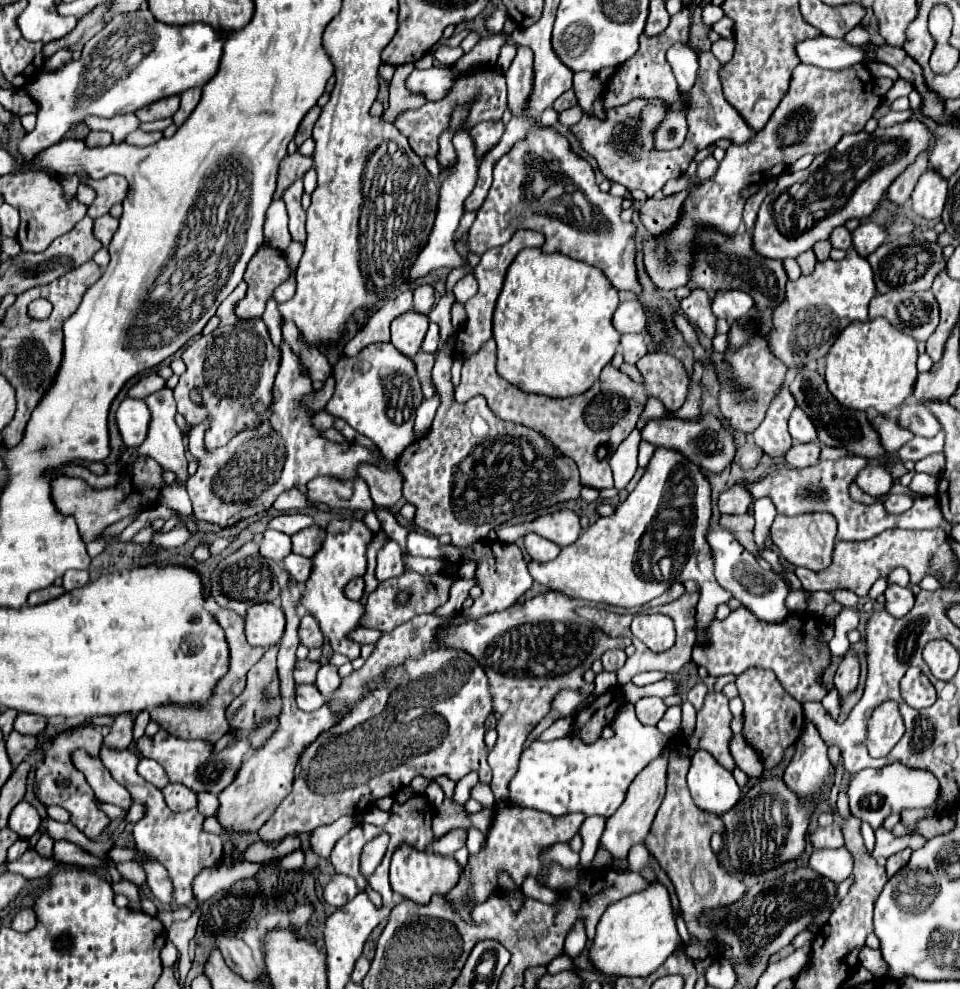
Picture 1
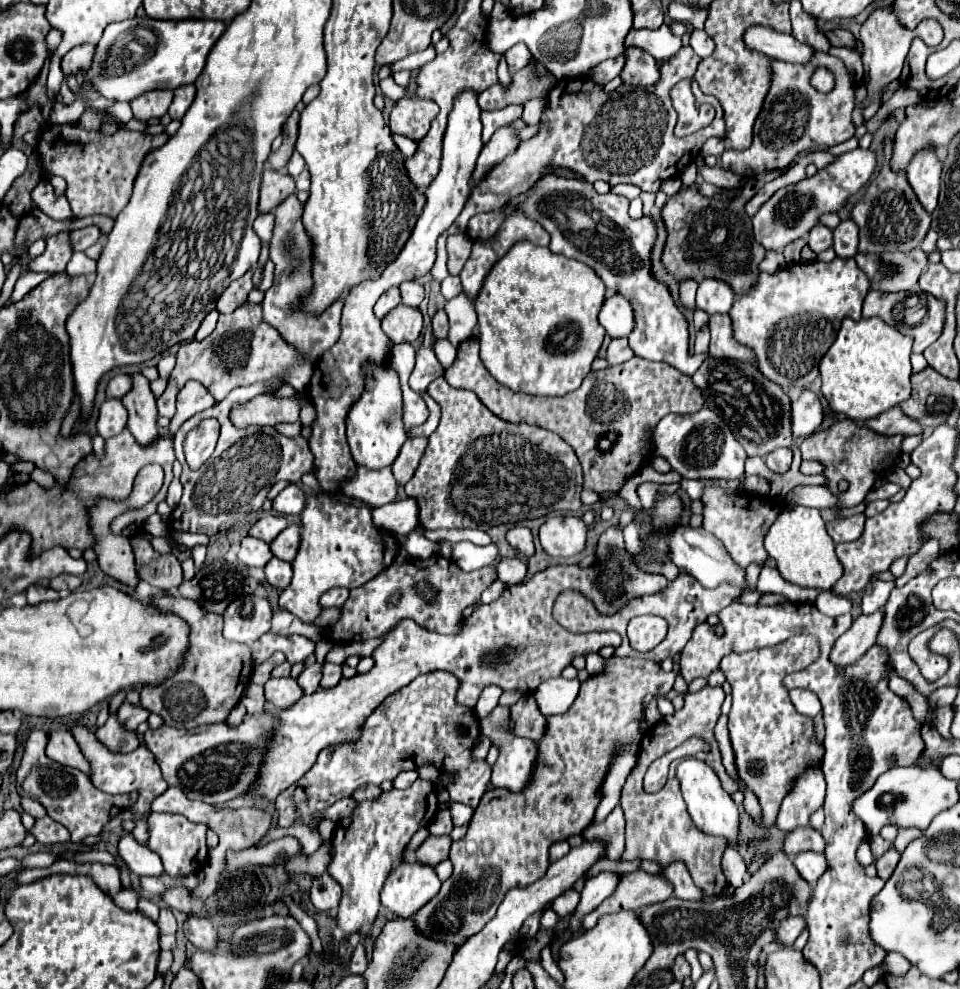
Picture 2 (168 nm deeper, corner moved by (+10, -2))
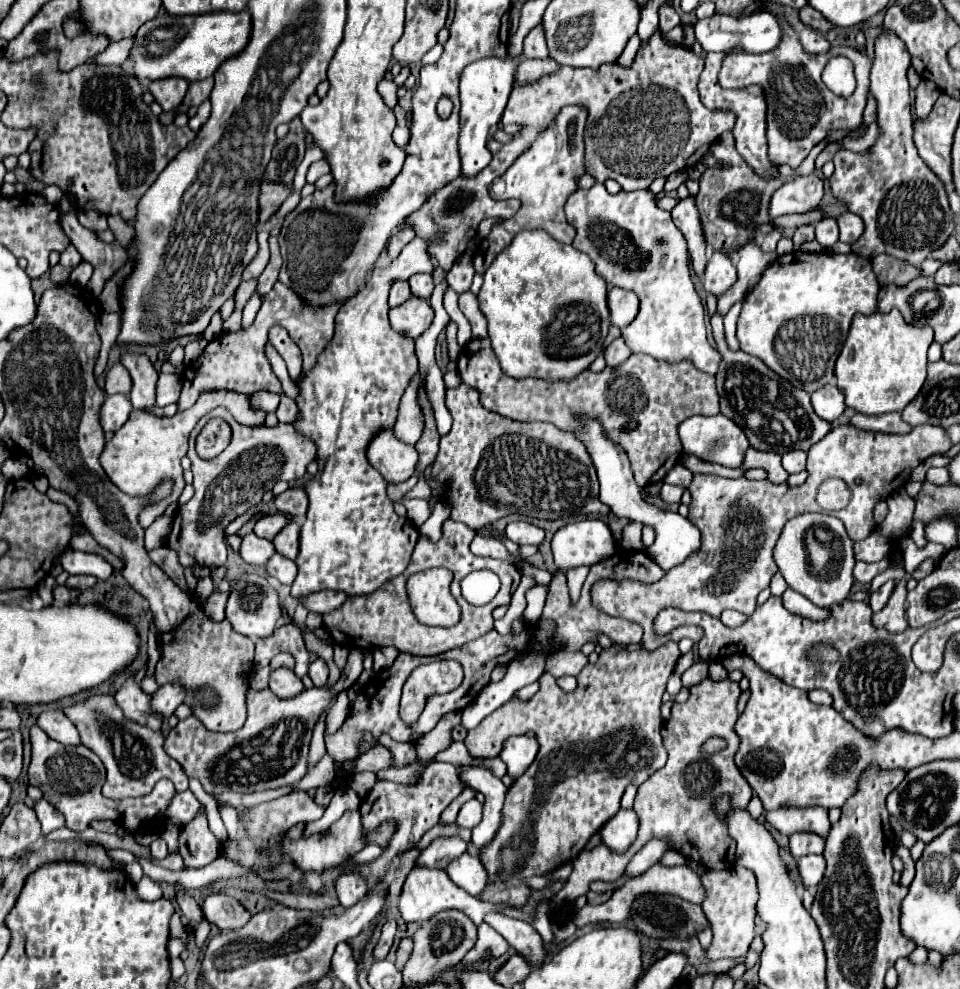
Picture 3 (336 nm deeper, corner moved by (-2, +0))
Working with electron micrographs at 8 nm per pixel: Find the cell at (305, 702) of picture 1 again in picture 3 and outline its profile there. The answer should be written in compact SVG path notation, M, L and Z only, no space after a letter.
M278 668L270 672L268 688L272 688L272 692L278 698L290 698L300 694L304 690L304 684L300 678L296 678L296 674L290 668Z

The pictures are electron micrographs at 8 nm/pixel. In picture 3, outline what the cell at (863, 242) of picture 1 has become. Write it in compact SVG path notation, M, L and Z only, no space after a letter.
M844 212L836 218L838 228L840 228L840 240L852 244L854 240L860 238L860 234L864 232L864 222L860 220L860 216L852 214L852 212Z

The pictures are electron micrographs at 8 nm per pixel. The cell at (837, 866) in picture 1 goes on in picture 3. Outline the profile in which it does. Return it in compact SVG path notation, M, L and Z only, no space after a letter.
M808 854L804 858L798 860L798 874L802 880L802 886L816 886L826 870L826 862L824 856L816 856L816 854Z

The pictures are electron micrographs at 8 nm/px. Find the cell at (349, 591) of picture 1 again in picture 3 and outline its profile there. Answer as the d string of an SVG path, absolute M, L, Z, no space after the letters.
M320 590L320 592L312 592L308 596L300 596L300 602L304 604L306 610L312 610L316 614L328 614L336 608L340 608L344 604L348 596L344 592L336 592L336 590Z

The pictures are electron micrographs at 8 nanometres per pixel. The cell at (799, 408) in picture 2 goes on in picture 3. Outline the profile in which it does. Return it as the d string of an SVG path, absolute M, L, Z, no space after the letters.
M898 310L888 314L874 312L870 316L856 314L844 348L836 360L838 386L826 384L812 394L816 414L828 422L834 422L846 410L846 406L862 414L902 412L920 392L926 380L926 352L930 344L932 328L908 324Z

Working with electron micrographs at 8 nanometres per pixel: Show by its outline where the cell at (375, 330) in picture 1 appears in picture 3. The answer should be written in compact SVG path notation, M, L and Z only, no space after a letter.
M394 282L392 290L390 290L390 306L406 302L410 296L412 296L412 292L410 292L408 282Z

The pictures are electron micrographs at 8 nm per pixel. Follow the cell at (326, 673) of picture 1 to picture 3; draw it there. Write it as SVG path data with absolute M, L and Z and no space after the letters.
M316 658L312 664L310 664L310 670L308 670L308 676L312 678L314 686L324 686L328 682L328 666L324 660Z

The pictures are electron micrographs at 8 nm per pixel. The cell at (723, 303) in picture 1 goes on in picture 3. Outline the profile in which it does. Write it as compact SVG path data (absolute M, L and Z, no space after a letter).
M720 250L710 252L702 282L706 292L716 296L722 296L726 290L730 290L730 286L736 282L736 266L732 264L726 252Z

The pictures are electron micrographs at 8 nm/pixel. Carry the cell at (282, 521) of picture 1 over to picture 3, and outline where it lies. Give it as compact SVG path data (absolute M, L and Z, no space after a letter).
M280 512L276 514L266 514L262 516L256 526L254 526L254 534L260 536L260 538L268 538L268 540L274 540L274 536L288 524L288 518Z

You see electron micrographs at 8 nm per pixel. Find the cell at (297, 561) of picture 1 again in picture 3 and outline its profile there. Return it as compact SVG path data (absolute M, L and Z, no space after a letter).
M274 554L266 564L266 572L282 584L292 584L296 578L296 564L282 554Z

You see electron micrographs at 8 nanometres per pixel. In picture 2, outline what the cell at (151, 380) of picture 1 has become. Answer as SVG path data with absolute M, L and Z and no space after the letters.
M118 374L108 382L106 396L108 398L122 398L124 394L128 394L128 390L132 390L132 378L128 374Z

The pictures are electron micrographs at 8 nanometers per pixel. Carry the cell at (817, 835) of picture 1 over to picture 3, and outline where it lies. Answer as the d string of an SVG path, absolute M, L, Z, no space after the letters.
M792 834L788 852L792 854L794 860L806 856L806 854L822 854L824 850L824 838L818 834Z

